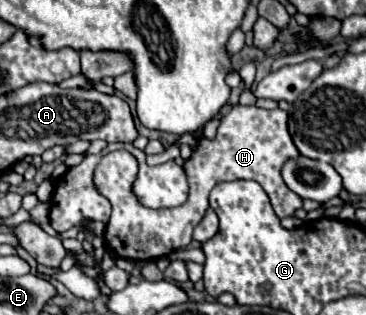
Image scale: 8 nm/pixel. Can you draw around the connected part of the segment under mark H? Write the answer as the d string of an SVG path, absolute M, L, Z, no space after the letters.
M234 105L224 115L216 137L206 139L202 137L192 151L190 159L184 161L184 171L188 175L190 195L184 205L174 209L148 209L142 207L132 195L134 175L138 173L138 161L128 151L114 151L102 157L94 171L96 187L110 199L112 203L112 217L104 231L106 249L116 259L128 261L156 261L160 257L170 255L176 249L186 249L192 241L194 227L202 221L208 209L208 195L214 185L222 181L234 179L252 179L262 185L268 193L270 203L276 215L290 217L296 209L302 207L302 199L290 191L280 175L282 165L288 159L296 159L300 151L296 149L290 133L288 133L288 113L282 109L260 109L256 105L242 107Z

